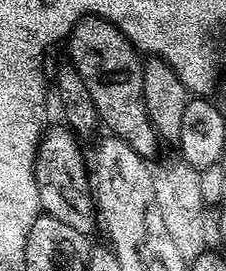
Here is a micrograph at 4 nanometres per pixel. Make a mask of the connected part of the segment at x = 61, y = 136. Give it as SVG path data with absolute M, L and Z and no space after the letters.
M48 128L39 140L39 152L35 158L35 178L37 179L37 195L42 212L53 219L61 219L61 223L69 223L73 231L84 235L97 225L97 206L93 196L93 181L89 176L89 161L83 158L83 149L80 138L76 137L70 129Z

